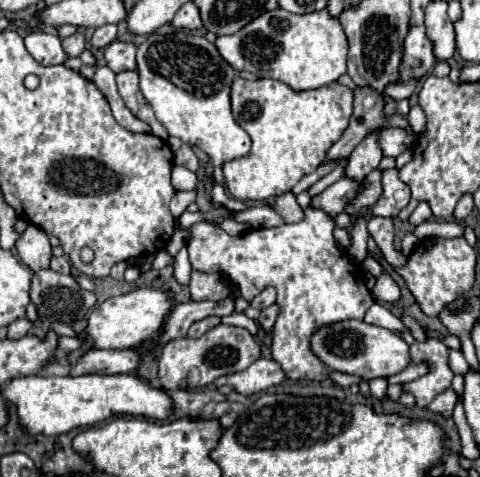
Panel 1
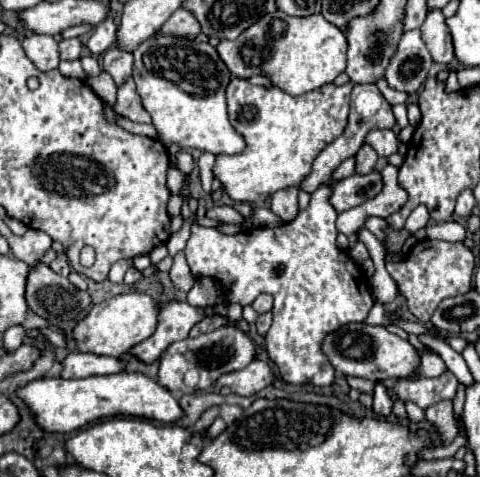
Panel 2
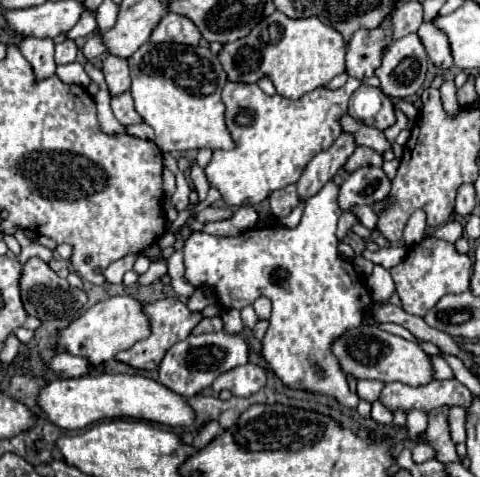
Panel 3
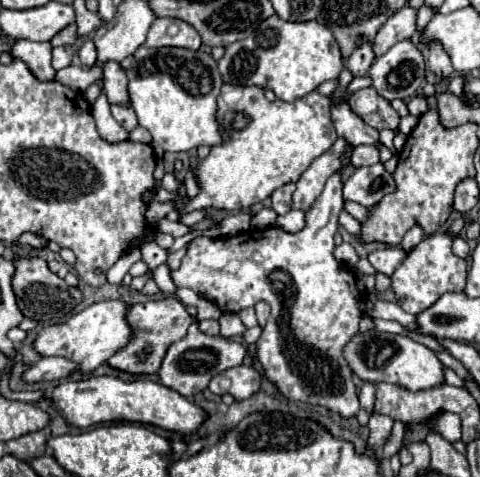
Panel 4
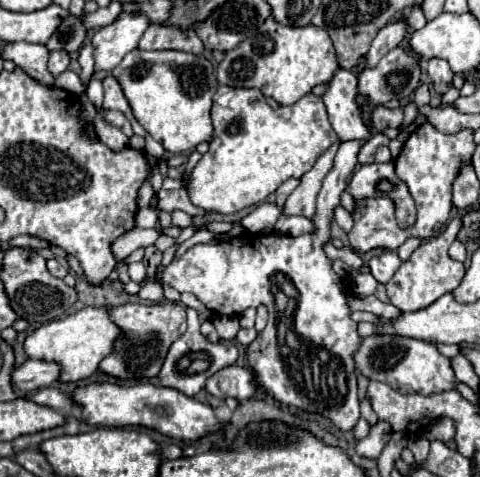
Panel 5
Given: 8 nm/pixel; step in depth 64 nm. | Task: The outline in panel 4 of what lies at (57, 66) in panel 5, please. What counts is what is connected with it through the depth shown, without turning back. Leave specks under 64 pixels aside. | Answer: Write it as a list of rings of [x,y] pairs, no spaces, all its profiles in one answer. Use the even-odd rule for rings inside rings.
[[[60,46],[60,48],[54,48],[54,50],[52,50],[52,66],[54,66],[56,70],[68,66],[68,64],[72,62],[72,58],[74,58],[72,46]]]

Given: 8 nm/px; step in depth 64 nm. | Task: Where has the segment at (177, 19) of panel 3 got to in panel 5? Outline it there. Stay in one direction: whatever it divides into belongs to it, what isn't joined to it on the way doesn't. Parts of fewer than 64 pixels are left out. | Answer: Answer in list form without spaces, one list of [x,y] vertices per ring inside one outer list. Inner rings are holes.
[[[150,24],[144,32],[140,50],[184,50],[192,54],[200,54],[204,50],[202,40],[194,30],[182,30],[172,24]]]

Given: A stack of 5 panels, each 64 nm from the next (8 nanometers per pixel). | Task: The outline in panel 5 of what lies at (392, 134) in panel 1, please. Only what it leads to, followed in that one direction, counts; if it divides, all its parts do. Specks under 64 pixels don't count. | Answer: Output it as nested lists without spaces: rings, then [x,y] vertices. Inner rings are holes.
[[[340,68],[334,78],[328,82],[328,90],[322,96],[330,124],[338,138],[344,140],[370,140],[372,130],[362,122],[362,116],[358,110],[354,110],[354,98],[356,98],[356,74],[350,70]]]

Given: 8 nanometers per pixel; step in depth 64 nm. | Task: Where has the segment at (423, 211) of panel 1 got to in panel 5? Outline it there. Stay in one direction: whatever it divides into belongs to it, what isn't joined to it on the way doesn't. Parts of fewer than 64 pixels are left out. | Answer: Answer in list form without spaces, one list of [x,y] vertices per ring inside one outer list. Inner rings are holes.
[[[410,236],[400,248],[398,248],[398,256],[400,256],[400,260],[408,260],[410,258],[410,254],[420,246],[420,238],[416,238],[416,236]]]

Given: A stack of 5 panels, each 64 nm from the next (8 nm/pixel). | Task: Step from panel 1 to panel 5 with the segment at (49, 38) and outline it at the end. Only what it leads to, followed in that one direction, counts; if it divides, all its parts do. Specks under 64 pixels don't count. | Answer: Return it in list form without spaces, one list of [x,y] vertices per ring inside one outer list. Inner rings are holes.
[[[12,42],[4,48],[2,58],[12,60],[20,66],[28,76],[38,80],[40,84],[52,86],[54,76],[48,72],[48,48],[44,44],[28,44],[28,42]]]

